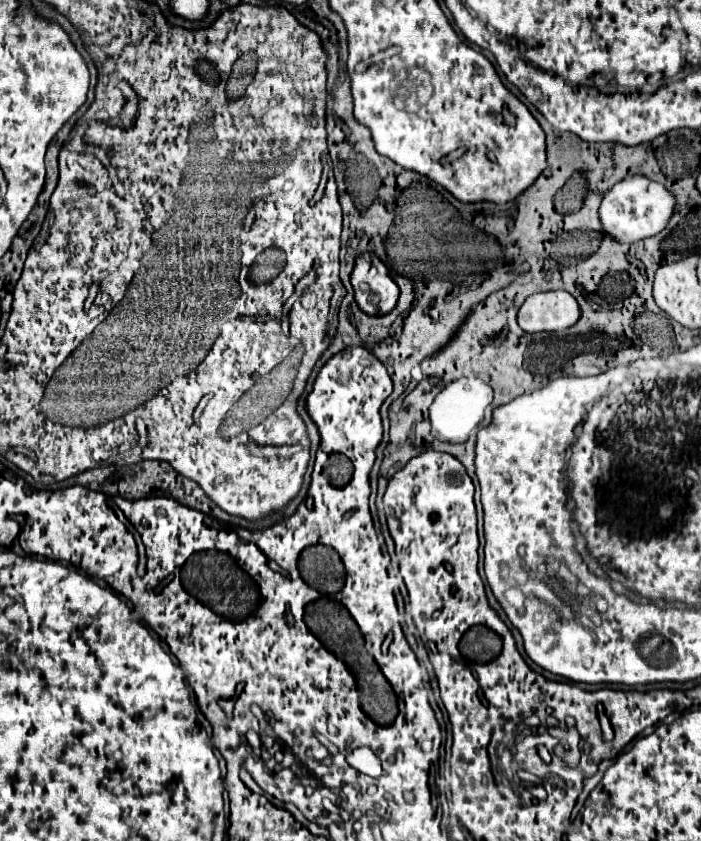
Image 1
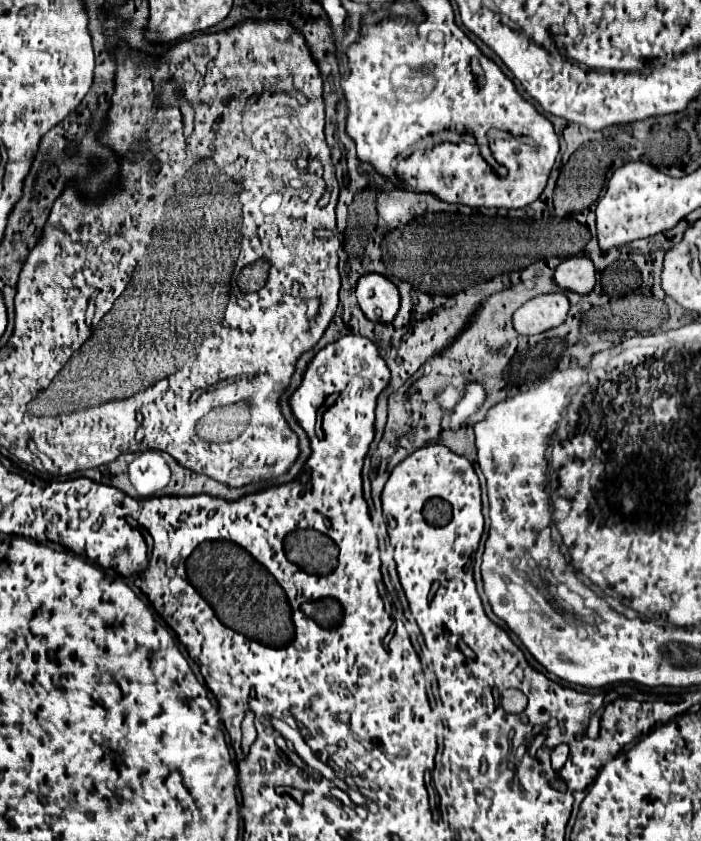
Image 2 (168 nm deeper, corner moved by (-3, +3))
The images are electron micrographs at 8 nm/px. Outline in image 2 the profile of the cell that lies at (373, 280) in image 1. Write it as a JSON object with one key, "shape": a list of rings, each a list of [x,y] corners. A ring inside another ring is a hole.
{"shape":[[[367,273],[367,275],[363,275],[363,277],[359,279],[359,283],[357,283],[355,293],[357,293],[357,301],[359,301],[361,311],[365,313],[365,317],[367,317],[369,321],[391,323],[391,321],[395,319],[395,315],[397,315],[397,311],[399,311],[399,291],[397,291],[397,287],[395,287],[389,279],[385,279],[383,275],[379,275],[379,273]],[[375,309],[379,309],[381,315],[375,315]]]}

